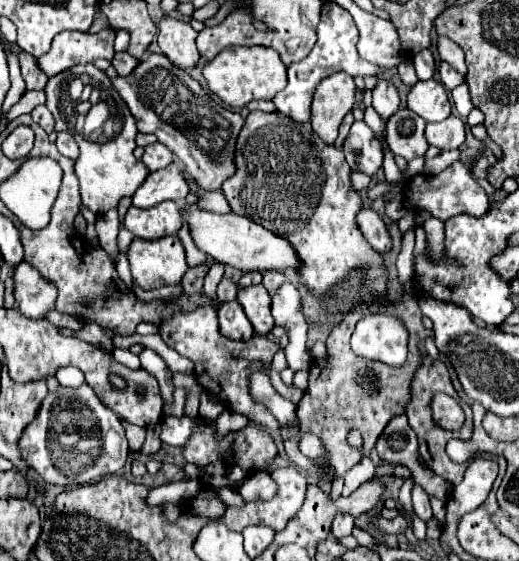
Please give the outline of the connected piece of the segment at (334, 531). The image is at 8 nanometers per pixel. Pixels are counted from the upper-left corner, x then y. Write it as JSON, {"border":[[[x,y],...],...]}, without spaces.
{"border":[[[337,514],[333,520],[333,528],[331,528],[331,538],[335,542],[341,542],[343,536],[349,536],[353,532],[355,524],[353,524],[353,516],[351,514]]]}

